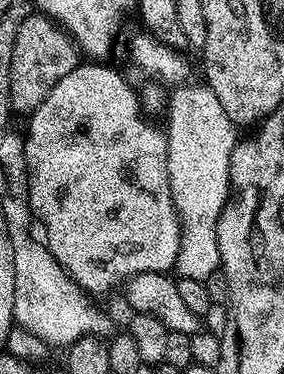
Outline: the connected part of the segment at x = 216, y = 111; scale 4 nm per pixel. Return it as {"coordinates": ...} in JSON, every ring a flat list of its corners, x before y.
{"coordinates":[[187,84,179,86,173,91,170,98,170,111,164,121,164,133,168,144,168,176,172,188,172,200,178,209,178,222,182,225,182,244,178,253,177,273,184,278,205,282,213,274,219,273,222,261,220,260,220,244,216,240,217,224,231,196,230,189,230,158,240,138,232,120,228,120,228,112,216,100,216,96,209,88]]}

